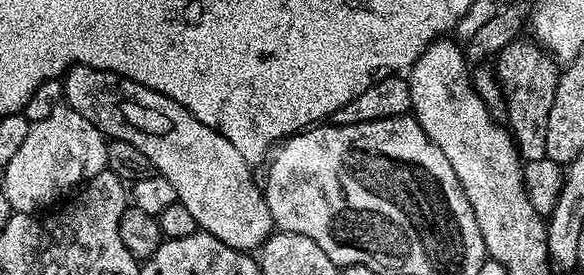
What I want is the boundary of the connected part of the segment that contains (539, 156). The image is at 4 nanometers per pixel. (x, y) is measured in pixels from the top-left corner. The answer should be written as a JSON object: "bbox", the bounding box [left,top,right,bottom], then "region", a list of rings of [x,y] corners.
{"bbox":[493,37,561,163],"region":[[[516,37],[511,40],[505,49],[501,49],[493,66],[498,72],[498,83],[503,89],[503,95],[507,99],[509,135],[515,148],[519,150],[520,160],[527,163],[539,163],[547,158],[545,153],[545,132],[549,130],[549,109],[553,109],[553,96],[557,94],[557,81],[561,74],[561,67],[548,52],[544,51],[538,43],[530,38]]]}

